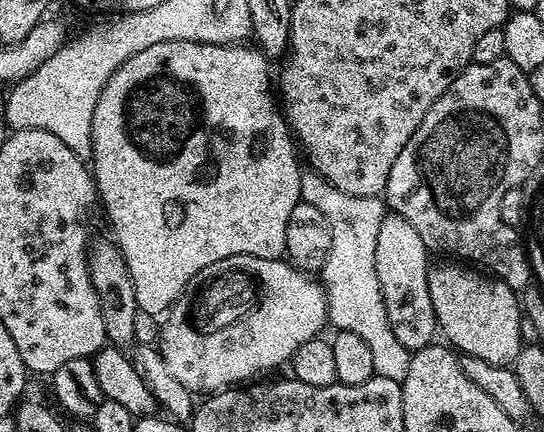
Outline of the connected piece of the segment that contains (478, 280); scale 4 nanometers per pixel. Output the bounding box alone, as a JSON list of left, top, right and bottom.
[426,260,524,366]

